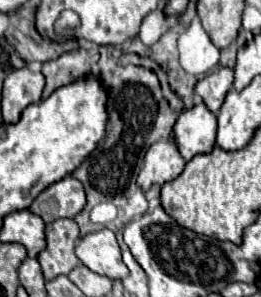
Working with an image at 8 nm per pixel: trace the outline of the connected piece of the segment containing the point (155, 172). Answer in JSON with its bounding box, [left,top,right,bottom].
[137,140,185,192]

